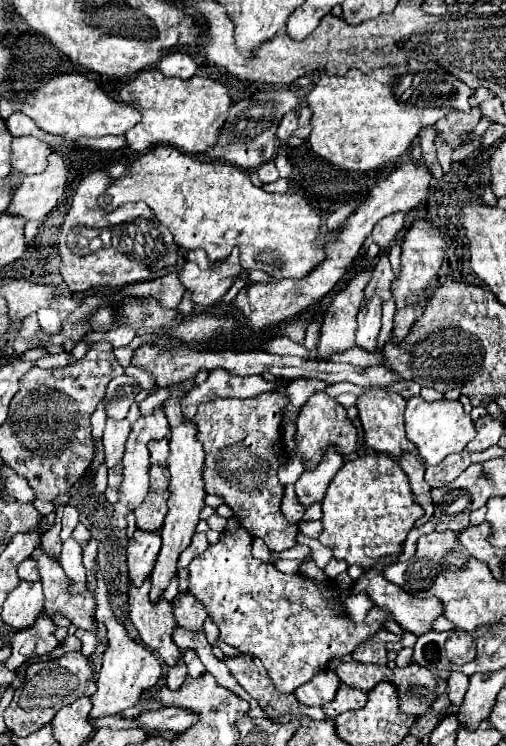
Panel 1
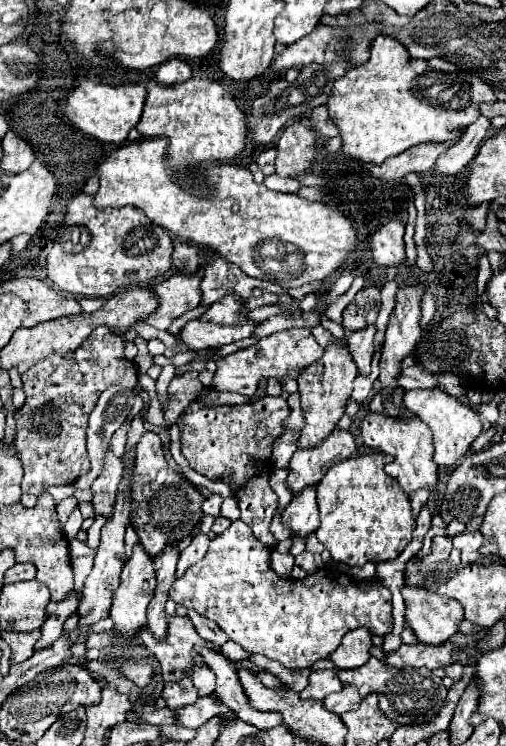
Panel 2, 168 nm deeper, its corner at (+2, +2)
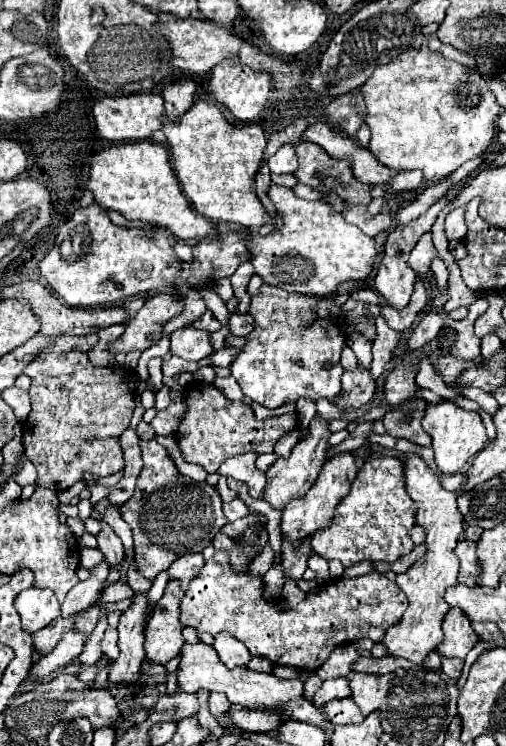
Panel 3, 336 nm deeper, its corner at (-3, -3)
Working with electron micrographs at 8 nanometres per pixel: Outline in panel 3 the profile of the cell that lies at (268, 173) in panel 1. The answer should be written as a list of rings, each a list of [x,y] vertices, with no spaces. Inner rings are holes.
[[[282,145],[270,159],[268,167],[272,173],[294,173],[294,167],[298,167],[296,153],[292,145]]]

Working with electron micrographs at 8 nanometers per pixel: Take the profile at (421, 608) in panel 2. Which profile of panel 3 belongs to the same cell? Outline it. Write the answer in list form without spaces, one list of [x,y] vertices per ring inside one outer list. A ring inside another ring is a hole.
[[[452,607],[444,617],[444,639],[436,647],[440,657],[466,657],[466,653],[478,643],[478,635],[474,633],[470,619],[458,609]]]

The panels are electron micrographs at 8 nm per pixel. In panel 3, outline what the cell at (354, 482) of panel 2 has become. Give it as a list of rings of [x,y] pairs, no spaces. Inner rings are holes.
[[[395,457],[374,458],[368,463],[364,463],[364,469],[358,471],[356,479],[352,481],[350,493],[336,505],[334,517],[330,521],[330,527],[320,529],[318,533],[312,535],[312,551],[320,553],[326,559],[338,559],[344,567],[350,567],[360,561],[386,561],[394,563],[396,559],[408,555],[414,549],[414,543],[410,539],[410,529],[414,527],[416,521],[416,507],[414,501],[406,495],[404,489],[404,479],[402,479],[402,461]]]

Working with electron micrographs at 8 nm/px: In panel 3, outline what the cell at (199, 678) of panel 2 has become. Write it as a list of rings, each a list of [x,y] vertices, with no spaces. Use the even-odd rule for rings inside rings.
[[[212,691],[210,697],[208,697],[208,707],[210,707],[210,713],[212,713],[216,719],[222,719],[222,715],[226,713],[226,709],[230,709],[230,703],[228,703],[226,695]]]

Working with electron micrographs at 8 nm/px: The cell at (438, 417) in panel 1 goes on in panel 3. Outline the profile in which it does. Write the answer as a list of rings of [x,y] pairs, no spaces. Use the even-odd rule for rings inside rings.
[[[452,401],[430,403],[426,407],[426,415],[422,419],[422,427],[432,437],[432,449],[434,449],[436,465],[446,475],[454,475],[454,473],[464,471],[468,461],[478,451],[482,451],[486,447],[486,443],[488,443],[486,429],[484,429],[484,423],[480,419],[480,415],[474,413],[474,411],[462,409],[462,407],[454,405]]]

